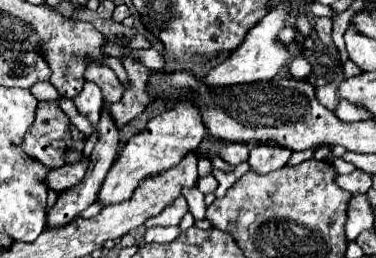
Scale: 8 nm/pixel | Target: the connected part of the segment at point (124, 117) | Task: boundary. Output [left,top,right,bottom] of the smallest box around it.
[109,57,153,127]

